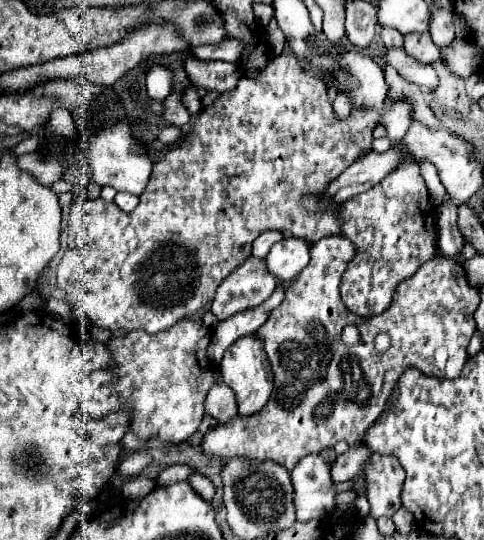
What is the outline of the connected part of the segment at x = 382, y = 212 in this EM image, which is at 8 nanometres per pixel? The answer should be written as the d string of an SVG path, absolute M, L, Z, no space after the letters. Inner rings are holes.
M404 153L400 165L384 181L340 205L340 235L348 237L356 247L356 255L340 283L342 301L352 313L360 317L384 313L398 283L412 277L420 265L438 255L436 217L436 207L420 175L418 161L412 161L410 153ZM424 205L430 205L430 211Z

